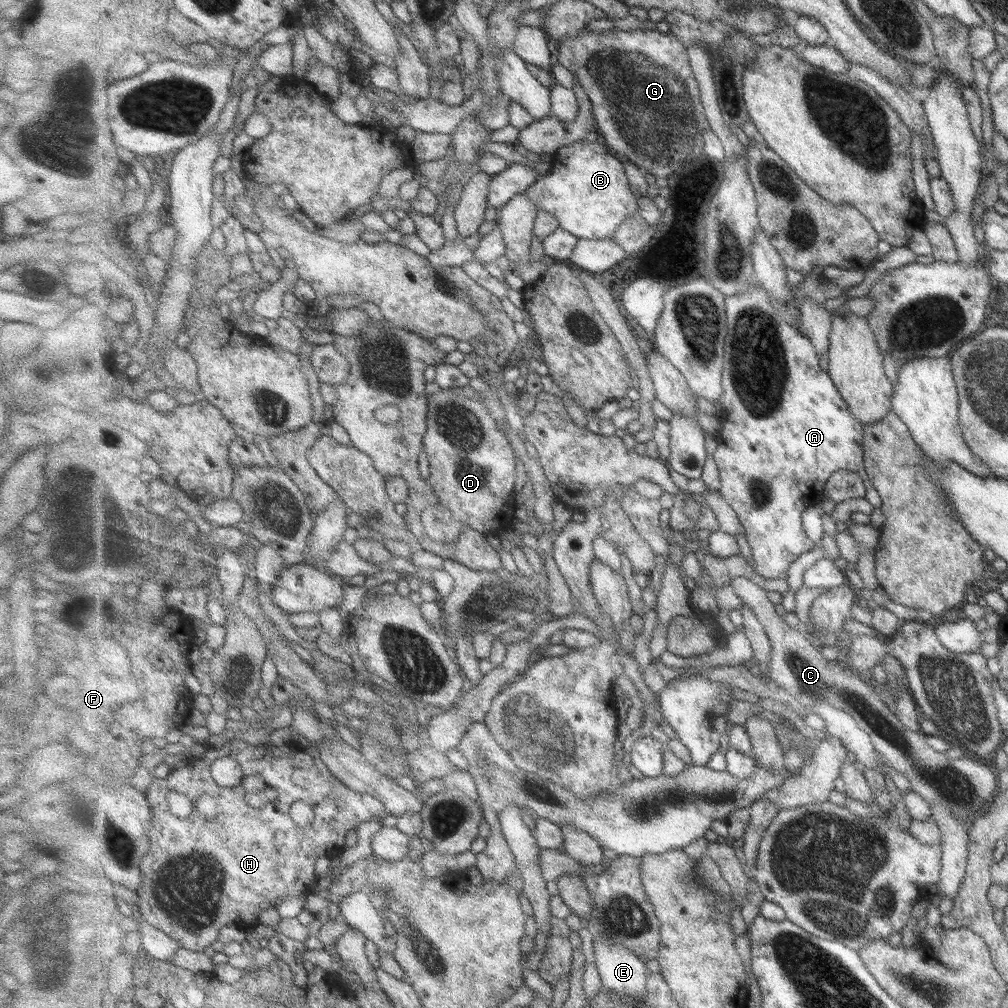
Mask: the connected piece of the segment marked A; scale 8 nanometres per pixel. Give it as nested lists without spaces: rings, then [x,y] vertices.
[[[750,285],[746,292],[737,294],[733,298],[727,298],[727,316],[729,316],[729,334],[727,334],[727,354],[725,354],[725,368],[727,372],[723,372],[722,385],[725,389],[720,398],[721,408],[725,410],[727,415],[723,422],[719,437],[721,437],[721,444],[718,445],[714,455],[714,459],[718,464],[721,477],[721,488],[718,490],[724,499],[731,504],[731,506],[738,512],[738,517],[744,526],[744,533],[748,538],[752,550],[752,567],[757,571],[757,575],[761,575],[765,581],[772,579],[787,579],[787,570],[789,566],[805,552],[809,552],[815,548],[815,541],[811,540],[805,532],[803,526],[802,516],[809,506],[813,506],[813,498],[815,496],[823,496],[824,486],[831,478],[831,475],[838,470],[848,470],[849,472],[856,472],[864,480],[867,487],[868,494],[864,501],[869,501],[873,508],[882,508],[883,499],[875,485],[871,482],[866,466],[864,463],[864,438],[863,438],[863,424],[853,416],[850,406],[844,399],[842,393],[839,392],[834,380],[830,377],[828,372],[825,372],[819,366],[819,354],[815,349],[809,337],[805,337],[796,326],[790,324],[790,321],[785,321],[779,310],[775,309],[771,298],[768,296],[766,290],[758,285]]]

